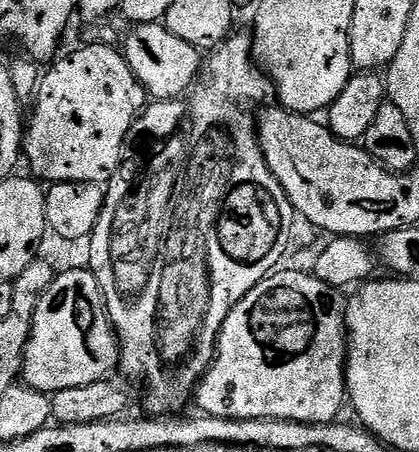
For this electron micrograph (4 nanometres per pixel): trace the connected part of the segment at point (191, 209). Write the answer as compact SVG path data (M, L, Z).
M233 33L228 41L211 51L209 58L212 59L209 62L207 59L198 81L187 94L165 102L153 101L133 122L131 128L128 129L128 147L123 151L119 166L111 171L106 183L104 207L98 216L98 224L91 238L86 242L88 246L87 269L91 270L98 280L100 291L104 294L104 307L108 313L108 321L112 323L112 329L116 331L119 369L124 369L128 374L144 374L151 366L156 366L156 383L153 384L152 395L148 398L148 406L156 416L168 416L173 412L183 411L180 409L190 402L196 387L200 384L200 379L212 366L212 360L216 356L216 342L220 339L220 330L224 327L226 316L240 303L242 296L246 296L250 288L254 288L262 279L273 273L285 261L289 253L288 241L292 238L292 218L294 219L292 205L286 192L282 192L282 184L274 180L262 156L260 141L256 138L253 115L240 110L243 106L250 105L251 102L265 101L264 103L267 103L268 94L270 98L274 90L268 75L252 60L252 39L251 33Z

